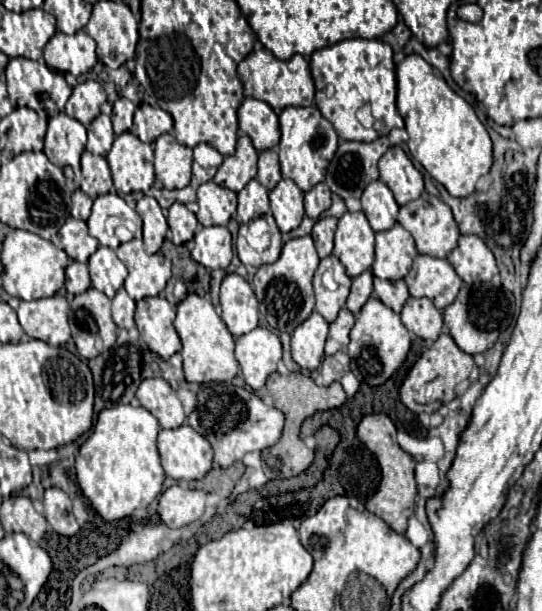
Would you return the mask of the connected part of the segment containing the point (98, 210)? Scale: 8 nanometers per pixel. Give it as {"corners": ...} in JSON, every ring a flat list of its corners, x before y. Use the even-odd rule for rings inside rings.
{"corners":[[107,192,103,196,97,196,93,200,93,210,87,220,89,234,99,240,99,244,117,248,121,242,113,234,115,226,125,224,129,230,133,230,135,236,141,234,141,218,139,214,127,206,127,202,115,192]]}

